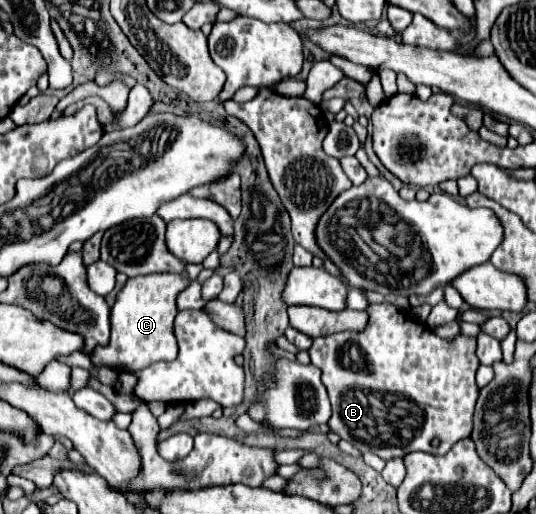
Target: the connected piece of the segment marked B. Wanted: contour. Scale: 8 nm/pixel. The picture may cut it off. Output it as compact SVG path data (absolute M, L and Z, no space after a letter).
M372 303L366 313L370 319L364 331L342 331L328 337L316 337L308 351L312 365L322 369L322 383L330 395L330 429L340 439L350 441L360 453L372 451L382 459L404 457L412 451L432 455L448 453L456 441L468 437L472 431L472 411L478 397L474 375L480 365L474 353L476 339L456 335L454 341L444 341L392 303Z

